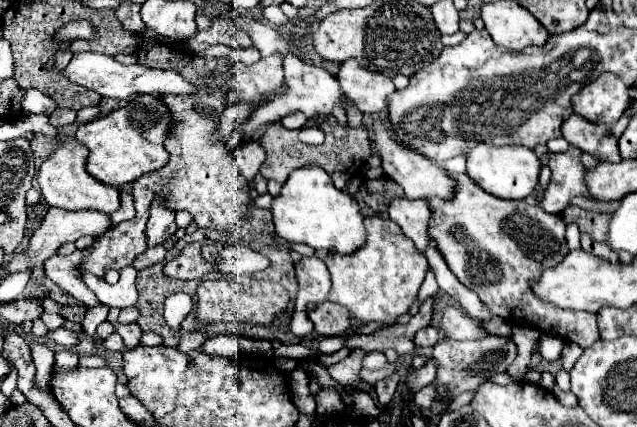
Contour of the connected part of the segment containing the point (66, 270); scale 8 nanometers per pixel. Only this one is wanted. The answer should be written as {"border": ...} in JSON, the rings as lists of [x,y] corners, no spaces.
{"border":[[[75,250],[69,256],[51,256],[51,260],[47,260],[45,264],[45,274],[49,280],[53,280],[59,288],[63,288],[67,294],[71,294],[75,300],[79,300],[81,304],[85,304],[87,308],[99,306],[99,298],[85,286],[85,282],[81,280],[81,272],[77,268],[77,262],[81,262],[81,258],[85,256],[85,250]]]}

